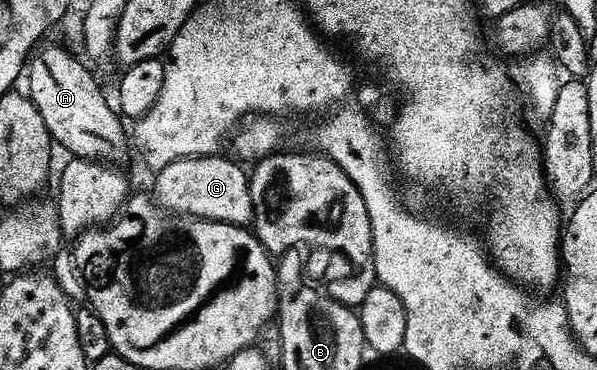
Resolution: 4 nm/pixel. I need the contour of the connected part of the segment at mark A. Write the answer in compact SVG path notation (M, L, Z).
M50 44L43 52L35 51L29 57L24 72L25 91L44 118L53 143L67 148L71 157L80 160L118 162L126 156L128 132L122 129L123 117L106 101L98 80L73 56Z

